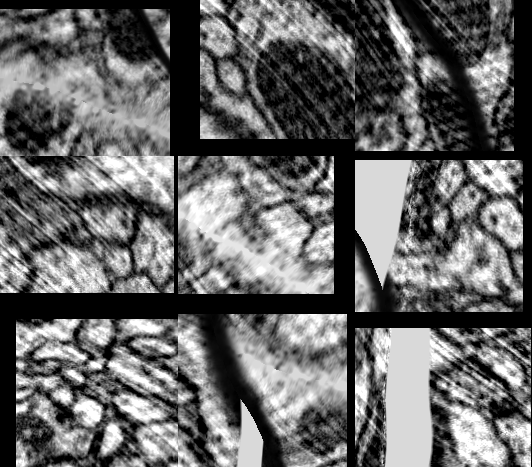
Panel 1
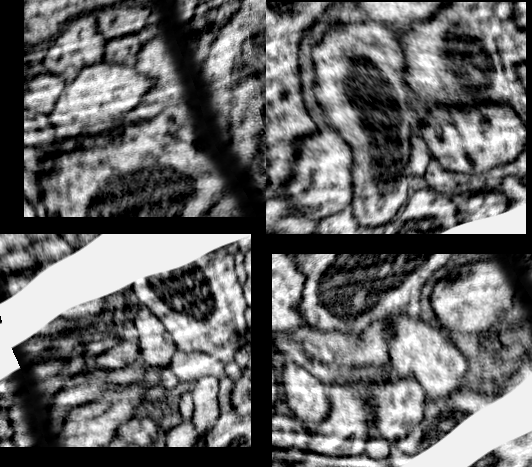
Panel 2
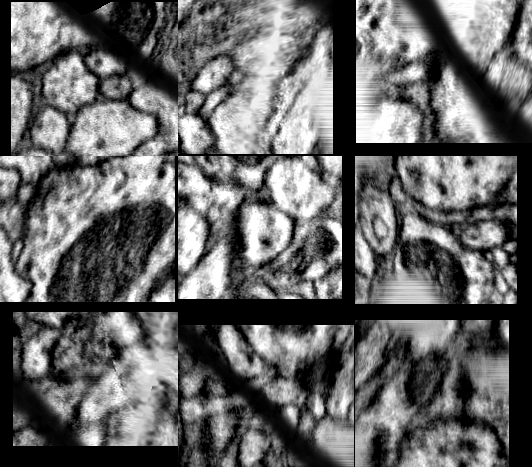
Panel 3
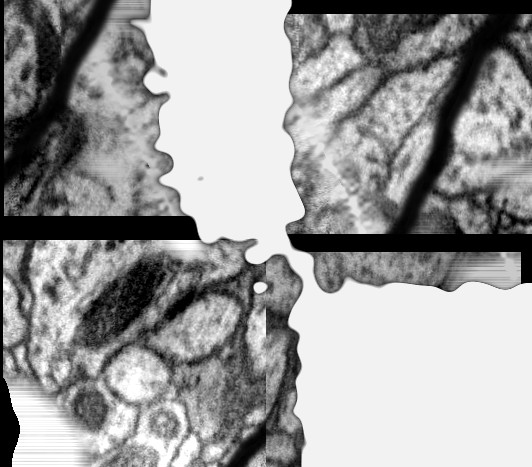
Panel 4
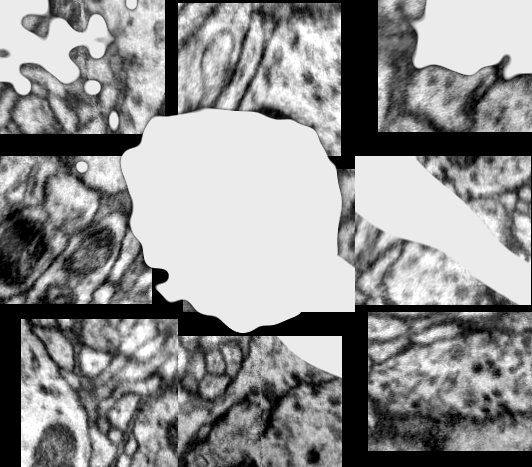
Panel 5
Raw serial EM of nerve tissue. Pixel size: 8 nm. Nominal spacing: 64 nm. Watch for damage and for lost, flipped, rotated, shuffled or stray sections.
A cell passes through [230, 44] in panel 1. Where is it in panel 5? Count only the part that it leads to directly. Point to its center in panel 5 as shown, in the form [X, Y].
[211, 387]

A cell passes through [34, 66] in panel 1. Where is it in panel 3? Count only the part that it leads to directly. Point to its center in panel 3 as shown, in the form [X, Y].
[483, 235]

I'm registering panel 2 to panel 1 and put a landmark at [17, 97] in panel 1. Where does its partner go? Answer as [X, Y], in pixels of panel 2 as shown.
[201, 278]

